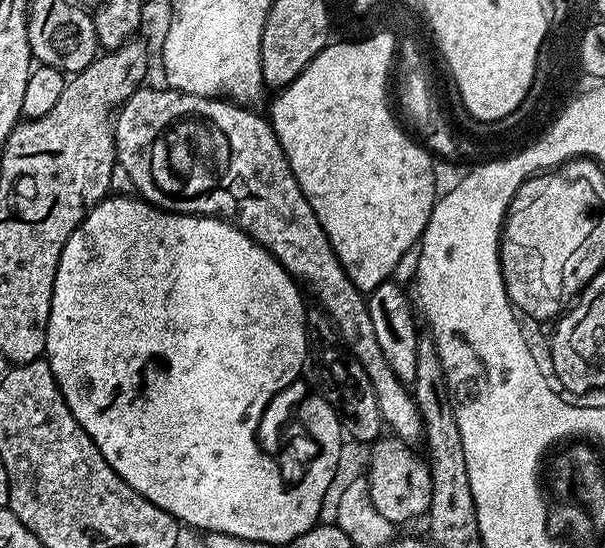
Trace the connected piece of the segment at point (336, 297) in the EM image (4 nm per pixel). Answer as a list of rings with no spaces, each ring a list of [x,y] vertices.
[[[170,86],[147,87],[139,87],[123,103],[113,120],[115,159],[118,167],[125,170],[130,187],[135,187],[139,191],[136,193],[156,208],[164,208],[167,212],[185,212],[188,216],[214,216],[234,224],[258,242],[339,327],[339,336],[344,344],[342,347],[358,362],[361,370],[365,370],[365,378],[369,378],[369,386],[373,386],[373,394],[377,394],[377,406],[383,415],[384,425],[389,430],[391,428],[398,439],[408,442],[415,442],[418,437],[420,439],[424,433],[423,418],[414,395],[408,385],[400,382],[389,362],[385,362],[385,354],[381,354],[381,345],[377,343],[377,333],[373,331],[373,318],[369,318],[364,293],[353,286],[325,230],[321,230],[321,222],[317,222],[317,214],[313,214],[313,206],[309,206],[289,166],[270,119],[263,117],[262,120],[255,110],[226,98],[194,96],[188,92],[177,92]]]

